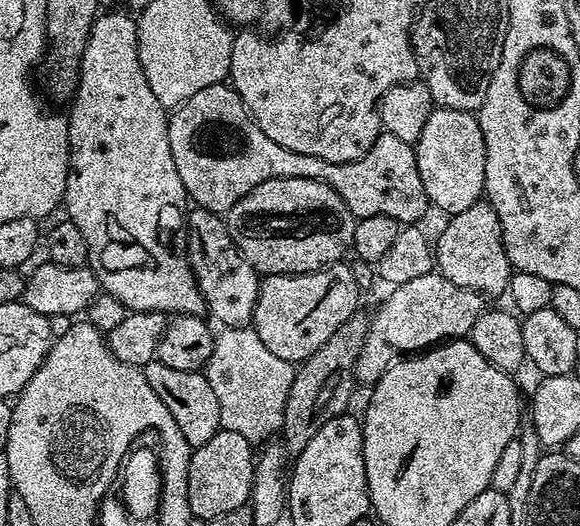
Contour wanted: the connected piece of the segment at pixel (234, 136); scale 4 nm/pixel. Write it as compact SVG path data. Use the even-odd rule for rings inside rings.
M227 83L211 84L198 94L175 109L168 117L168 137L170 138L170 154L174 154L174 166L178 166L178 178L182 178L182 186L186 186L189 201L193 205L211 212L226 214L254 186L262 186L262 182L270 182L278 178L310 178L328 184L346 202L352 215L359 218L382 214L386 218L394 218L401 226L412 226L430 212L428 195L422 186L422 174L418 174L415 147L402 138L394 138L394 134L384 132L370 146L370 150L362 158L354 162L339 164L326 162L322 158L314 158L310 154L298 154L294 150L286 150L286 146L278 146L254 122L242 98Z

